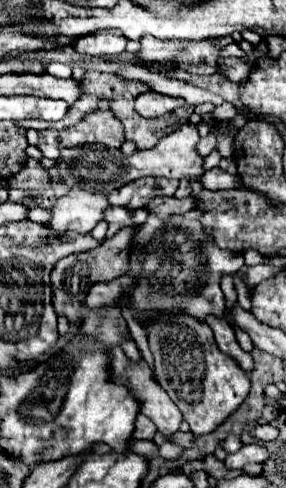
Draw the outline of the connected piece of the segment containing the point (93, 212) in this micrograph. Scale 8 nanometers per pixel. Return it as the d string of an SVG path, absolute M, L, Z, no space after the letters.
M72 189L54 203L48 225L56 231L56 235L62 235L64 231L90 233L98 221L104 219L108 207L110 203L104 193Z

